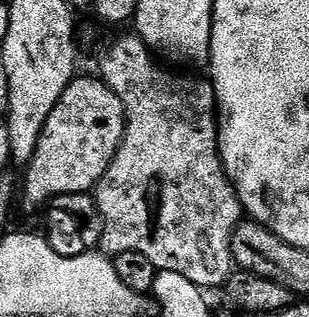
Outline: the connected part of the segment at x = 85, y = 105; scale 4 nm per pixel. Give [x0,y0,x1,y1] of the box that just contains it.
[21,74,127,208]

